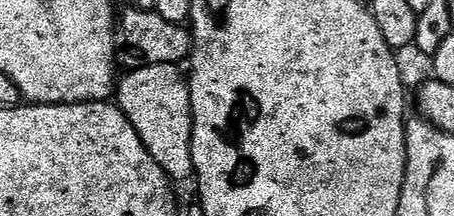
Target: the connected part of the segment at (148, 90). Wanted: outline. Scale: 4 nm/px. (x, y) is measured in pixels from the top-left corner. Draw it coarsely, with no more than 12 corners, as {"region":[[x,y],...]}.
{"region":[[130,69],[116,104],[175,182],[195,176],[190,86]]}

